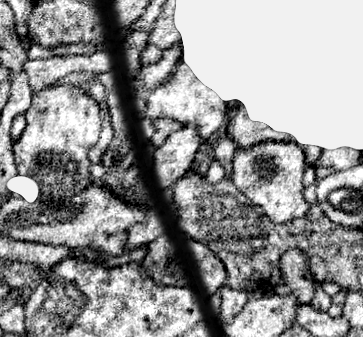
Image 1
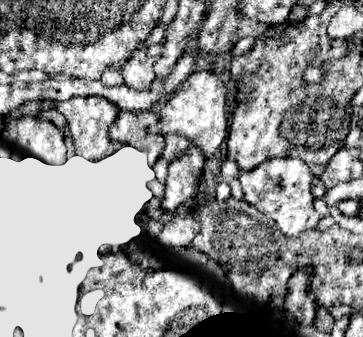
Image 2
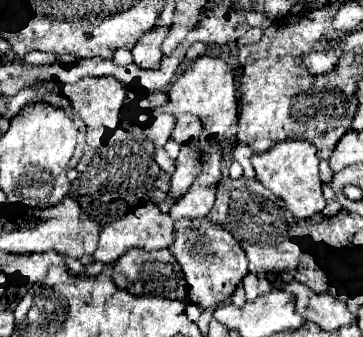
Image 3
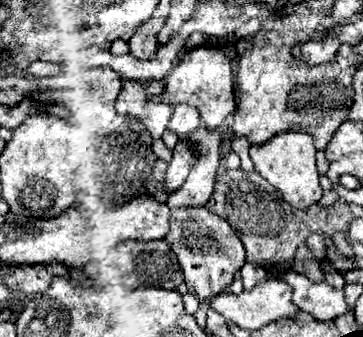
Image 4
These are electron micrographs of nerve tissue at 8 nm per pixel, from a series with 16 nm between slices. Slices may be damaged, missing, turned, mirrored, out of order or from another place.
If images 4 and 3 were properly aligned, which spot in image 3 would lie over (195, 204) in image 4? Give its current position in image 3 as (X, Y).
(197, 214)

